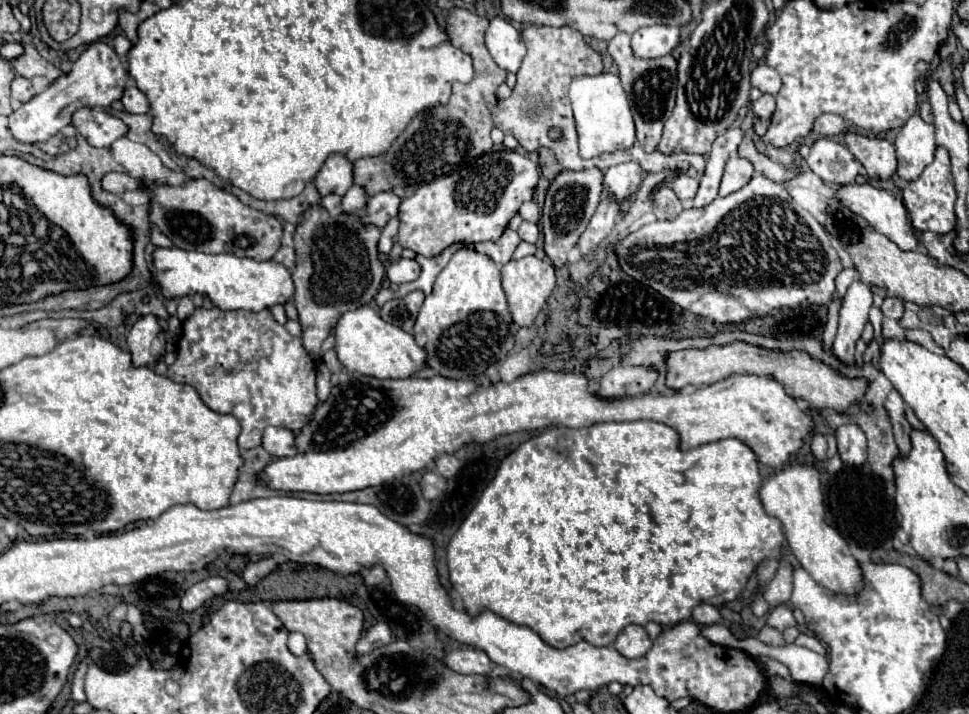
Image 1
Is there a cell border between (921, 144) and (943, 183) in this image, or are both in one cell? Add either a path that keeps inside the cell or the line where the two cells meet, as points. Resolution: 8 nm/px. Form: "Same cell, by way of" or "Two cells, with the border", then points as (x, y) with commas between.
Two cells, with the border (905, 183), (915, 181), (921, 176), (923, 170), (930, 163), (933, 163), (934, 153), (938, 145)

